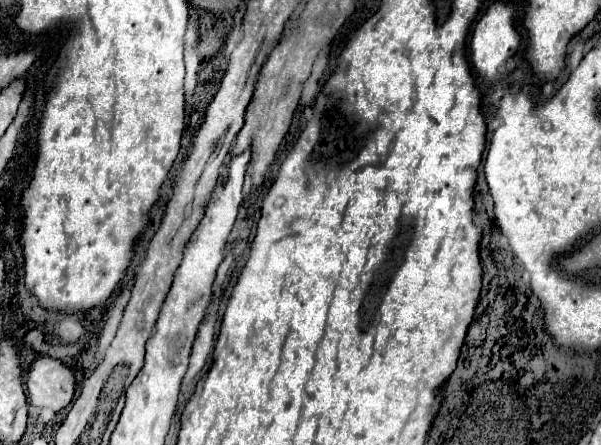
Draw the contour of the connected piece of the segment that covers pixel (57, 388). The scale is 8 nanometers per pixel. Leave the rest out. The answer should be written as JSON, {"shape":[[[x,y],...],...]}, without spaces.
{"shape":[[[43,356],[29,370],[27,390],[33,406],[61,412],[73,400],[75,376],[63,362]]]}

